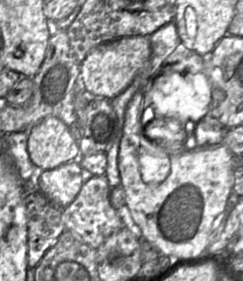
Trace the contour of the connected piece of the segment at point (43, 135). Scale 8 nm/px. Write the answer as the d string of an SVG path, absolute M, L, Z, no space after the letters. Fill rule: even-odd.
M49 116L29 131L28 153L38 171L50 170L73 161L79 145L58 116Z

